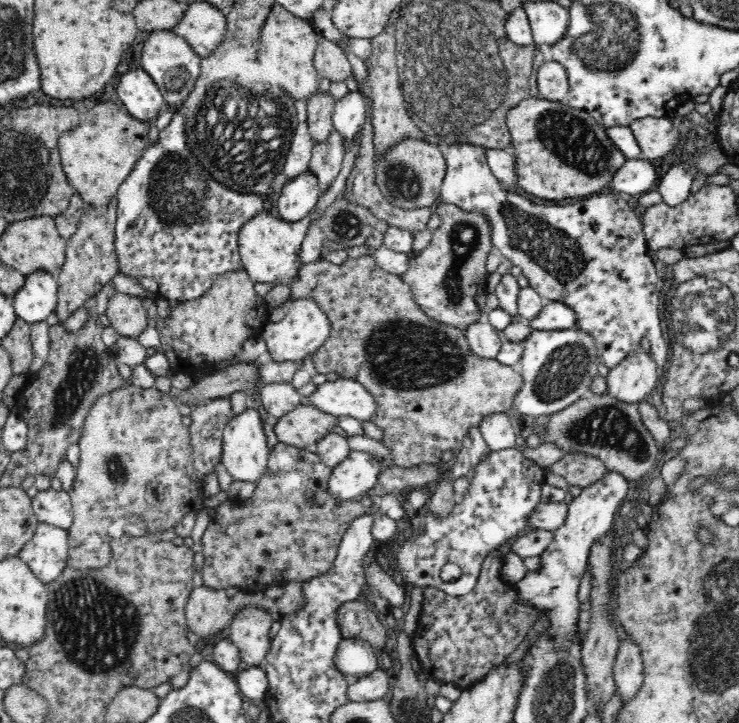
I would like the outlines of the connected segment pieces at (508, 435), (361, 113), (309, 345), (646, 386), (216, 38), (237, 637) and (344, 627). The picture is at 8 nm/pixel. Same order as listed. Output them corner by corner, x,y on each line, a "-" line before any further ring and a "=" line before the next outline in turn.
498,411
483,416
477,428
492,451
516,447
515,424
505,412
=
360,92
348,93
335,102
332,113
333,128
342,133
349,145
355,132
359,131
366,116
366,105
=
294,299
285,307
285,317
278,322
266,322
260,334
267,346
267,354
272,362
293,362
298,364
310,357
326,340
330,323
326,315
313,300
=
636,349
629,352
624,360
621,360
615,367
605,371
606,385
608,385
608,394
614,395
625,403
637,403
646,398
654,388
658,387
657,364
650,352
645,349
=
208,2
185,4
184,16
170,28
181,36
201,58
216,50
227,28
227,19
221,10
=
242,605
232,617
230,640
236,645
244,667
259,665
270,648
268,630
274,617
266,607
=
354,600
342,604
340,610
336,612
336,619
344,639
370,643
376,651
385,646
384,627
366,603

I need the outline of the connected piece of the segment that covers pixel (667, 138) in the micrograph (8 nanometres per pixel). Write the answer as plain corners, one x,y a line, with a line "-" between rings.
664,117
636,119
628,127
640,147
642,159
650,160
661,158
666,153
679,153
685,144
684,138
677,136
675,126

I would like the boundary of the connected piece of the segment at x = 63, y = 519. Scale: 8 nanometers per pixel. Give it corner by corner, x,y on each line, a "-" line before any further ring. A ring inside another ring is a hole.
40,490
31,498
33,513
40,523
67,529
73,523
73,505
68,492
64,490

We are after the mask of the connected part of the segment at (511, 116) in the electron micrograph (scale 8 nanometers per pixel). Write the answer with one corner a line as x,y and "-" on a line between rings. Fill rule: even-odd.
528,97
509,108
505,114
505,123
510,131
510,147
513,151
517,186
540,198
562,200
601,194
601,191
607,188
610,177
626,160
615,144
610,142
605,133
606,127
596,122
587,112
569,107
567,104

